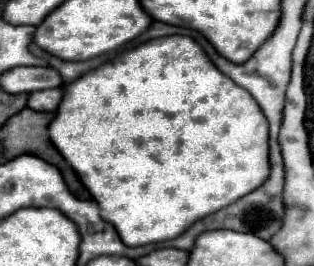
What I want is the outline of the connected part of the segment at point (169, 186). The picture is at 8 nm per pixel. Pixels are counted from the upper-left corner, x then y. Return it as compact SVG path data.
M172 35L172 37L160 37L154 41L148 41L140 47L124 51L118 59L104 63L102 67L82 75L78 81L64 85L64 99L62 105L58 107L56 117L52 119L48 127L48 135L56 149L62 153L62 157L72 165L72 169L78 173L86 189L92 193L92 197L100 205L102 219L112 223L128 247L140 247L148 243L160 243L160 241L170 241L182 235L192 223L198 219L216 213L234 201L242 199L244 195L256 191L262 181L270 175L270 147L268 147L268 121L254 101L254 97L242 89L240 85L234 85L230 77L226 77L202 51L202 47L192 39L184 35Z

